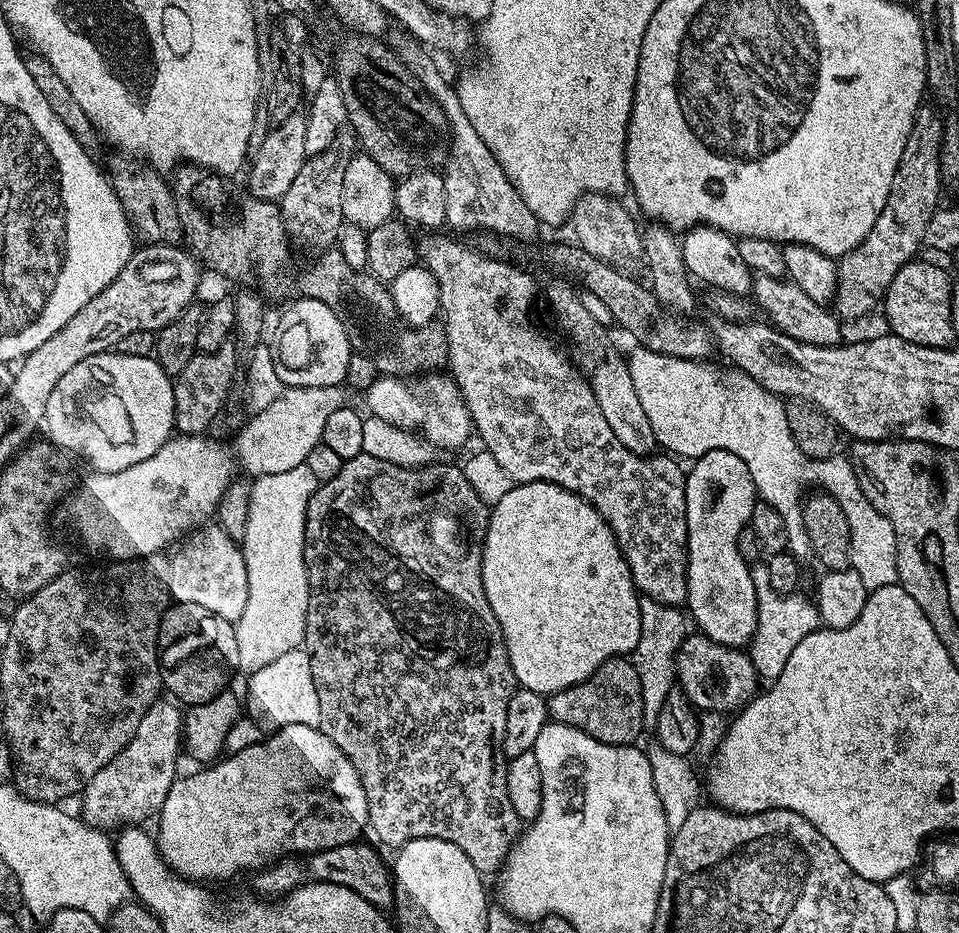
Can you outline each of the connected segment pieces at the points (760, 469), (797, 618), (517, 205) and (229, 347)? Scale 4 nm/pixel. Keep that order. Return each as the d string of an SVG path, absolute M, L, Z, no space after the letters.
M637 347L636 364L632 381L634 390L638 390L638 402L642 402L642 410L646 410L646 416L656 431L657 445L665 453L673 457L692 456L699 458L705 456L710 450L726 450L738 454L742 462L750 470L750 478L756 487L757 497L762 498L763 503L785 506L796 500L796 488L812 488L808 490L823 490L833 496L842 506L846 514L846 522L850 522L850 558L851 569L857 572L862 582L868 589L890 586L898 581L898 562L896 561L896 539L894 538L894 526L862 494L858 478L852 469L851 459L847 455L840 454L835 458L826 460L812 460L802 449L797 448L794 442L794 434L790 430L790 422L786 422L785 401L781 397L768 392L754 382L744 372L731 370L732 372L719 372L711 368L711 363L699 360L683 360L673 356L663 356L657 352L651 352L642 347Z
M756 562L751 565L751 578L758 600L756 610L755 634L750 641L749 656L754 662L757 675L771 682L780 676L790 653L806 638L806 634L815 632L820 626L820 615L813 601L808 601L797 593L780 593L770 584L767 563Z
M408 34L401 35L390 40L391 47L402 63L415 74L418 82L422 82L425 90L436 99L438 106L442 106L448 119L450 155L442 168L446 190L447 227L457 228L460 232L478 230L477 232L487 232L507 239L532 239L540 230L539 220L526 206L521 191L505 174L499 157L486 146L486 142L467 117L466 110L462 110L459 91L453 85L452 88L448 85L447 78L440 73L439 66L428 57L431 55L419 40Z
M229 342L213 352L197 351L196 356L186 362L186 370L175 376L172 389L177 433L185 436L204 434L215 422L216 415L223 410L224 403L228 400L228 391L231 390L232 379L236 376L236 350L238 351L237 345Z

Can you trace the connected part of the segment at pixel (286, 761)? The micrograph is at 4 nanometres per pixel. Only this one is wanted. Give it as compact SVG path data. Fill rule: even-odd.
M286 725L284 728L273 731L267 738L261 739L260 743L241 752L225 755L211 766L201 768L204 768L201 772L196 772L193 776L181 775L172 783L166 794L166 802L162 802L158 819L155 821L156 828L154 827L154 839L160 848L160 857L171 866L173 872L177 872L179 876L191 882L227 881L237 875L235 872L244 872L247 868L260 868L263 864L270 863L275 856L282 855L283 852L313 854L343 844L354 844L363 837L360 835L368 828L366 790L362 790L358 770L354 770L354 762L350 762L350 758L346 758L346 754L342 754L342 750L338 750L338 746L334 746L334 742L330 742L330 738L326 738L326 734L321 732L319 727Z

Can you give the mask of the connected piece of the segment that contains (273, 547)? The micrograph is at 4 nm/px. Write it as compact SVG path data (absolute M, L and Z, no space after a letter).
M307 463L294 466L282 474L266 474L255 477L249 490L249 516L246 518L242 551L248 575L246 610L242 618L234 621L238 638L238 668L241 673L251 674L274 662L276 658L301 647L306 630L308 609L308 564L304 560L304 535L306 534L306 510L315 494L318 482L310 474Z

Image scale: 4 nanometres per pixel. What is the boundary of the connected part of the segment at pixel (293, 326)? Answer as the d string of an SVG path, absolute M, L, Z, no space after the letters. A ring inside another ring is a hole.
M300 298L284 312L280 320L280 333L276 336L274 348L277 353L300 352L304 364L320 364L316 369L308 368L301 374L299 383L304 386L340 386L346 381L346 366L354 351L344 329L344 321L335 316L321 301Z

